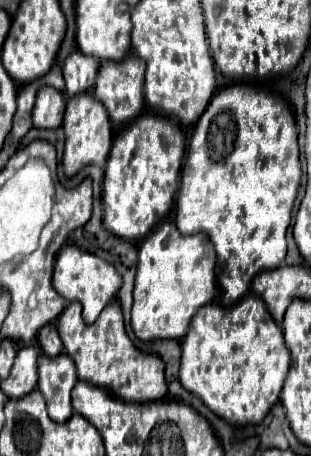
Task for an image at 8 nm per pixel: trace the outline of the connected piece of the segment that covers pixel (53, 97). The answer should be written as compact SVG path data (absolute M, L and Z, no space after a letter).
M41 87L37 91L35 107L33 107L33 127L55 129L63 121L65 95L53 87Z

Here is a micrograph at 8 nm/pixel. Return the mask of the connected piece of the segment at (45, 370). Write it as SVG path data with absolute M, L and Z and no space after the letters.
M39 351L39 381L37 389L43 393L49 417L53 421L67 421L73 415L71 409L71 389L77 383L75 363L67 353L59 353L57 357L49 357Z

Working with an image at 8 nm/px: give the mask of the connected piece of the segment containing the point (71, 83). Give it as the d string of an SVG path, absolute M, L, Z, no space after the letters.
M73 51L63 63L63 77L65 77L65 95L73 97L75 93L91 91L95 85L99 61L95 57L87 57L81 51Z

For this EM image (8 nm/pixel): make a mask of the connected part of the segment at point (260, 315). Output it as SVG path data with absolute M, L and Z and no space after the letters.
M245 295L243 301L233 307L219 303L203 305L191 319L181 345L181 385L199 395L201 401L227 423L259 423L277 403L283 381L287 379L289 353L283 331L259 295Z

